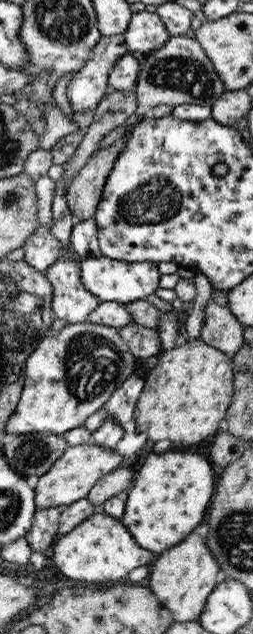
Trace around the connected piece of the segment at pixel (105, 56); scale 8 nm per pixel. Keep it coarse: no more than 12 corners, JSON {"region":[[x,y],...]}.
{"region":[[123,33],[103,36],[92,59],[68,82],[74,112],[109,89],[116,61],[130,53]]}

